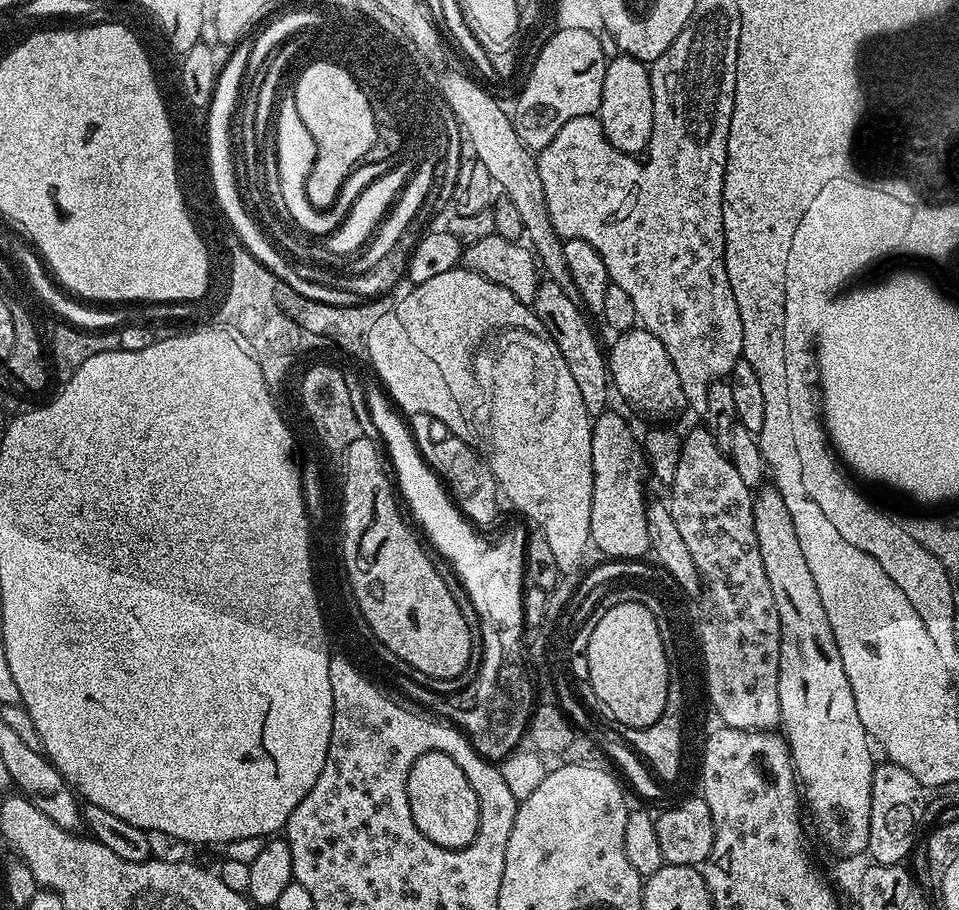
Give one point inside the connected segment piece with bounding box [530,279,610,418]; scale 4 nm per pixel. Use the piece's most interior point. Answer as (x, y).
(563, 320)

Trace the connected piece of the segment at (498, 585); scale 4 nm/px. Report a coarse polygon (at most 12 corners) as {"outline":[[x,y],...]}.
{"outline":[[379,383],[375,435],[411,519],[488,614],[519,613],[525,529],[484,532],[453,504]]}

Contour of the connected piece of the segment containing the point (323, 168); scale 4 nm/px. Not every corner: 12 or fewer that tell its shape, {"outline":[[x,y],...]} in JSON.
{"outline":[[337,68],[297,92],[316,157],[310,206],[331,209],[374,144],[369,104]]}

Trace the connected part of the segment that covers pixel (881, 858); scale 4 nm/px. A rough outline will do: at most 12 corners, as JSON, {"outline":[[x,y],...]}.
{"outline":[[902,766],[872,770],[870,842],[878,864],[907,861],[926,789]]}

